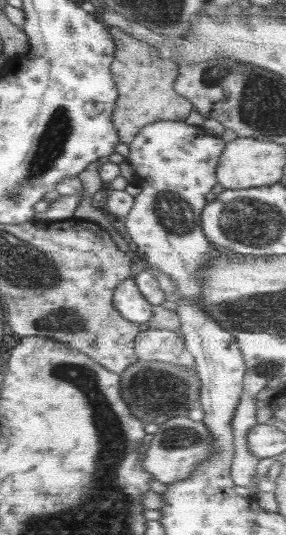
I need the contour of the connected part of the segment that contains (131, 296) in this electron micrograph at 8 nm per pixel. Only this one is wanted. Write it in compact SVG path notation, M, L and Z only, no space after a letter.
M131 277L115 287L113 306L122 318L137 325L146 323L153 317L153 305L141 294L135 279Z

